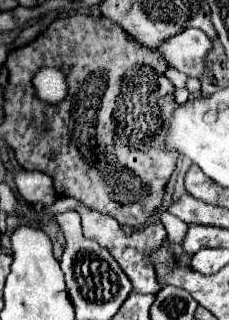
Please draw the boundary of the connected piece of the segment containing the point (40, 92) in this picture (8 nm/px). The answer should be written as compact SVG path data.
M57 68L41 70L33 78L33 86L37 90L37 98L45 100L45 102L51 102L51 104L61 102L65 98L65 90L67 90L65 74L61 70L57 70Z

